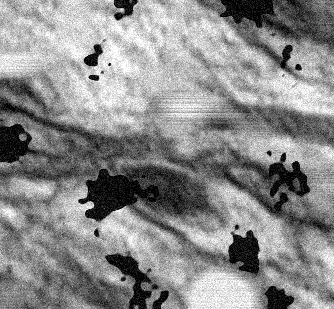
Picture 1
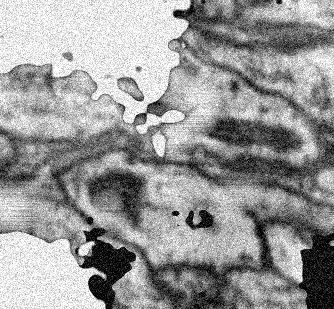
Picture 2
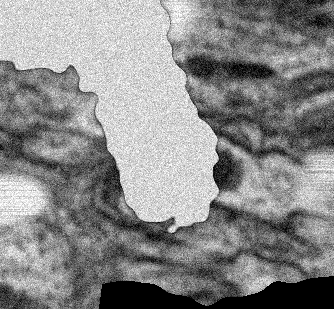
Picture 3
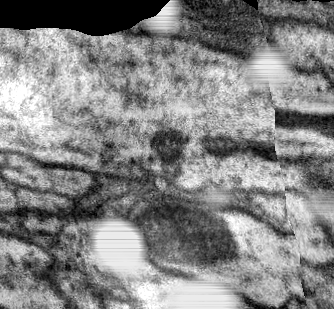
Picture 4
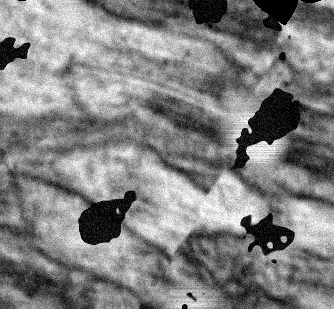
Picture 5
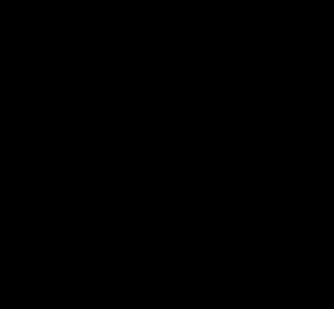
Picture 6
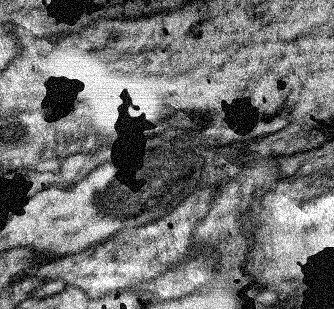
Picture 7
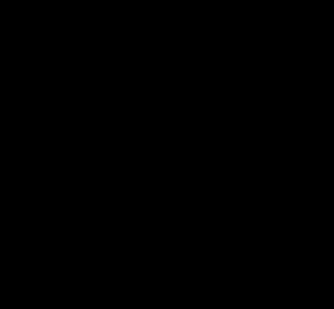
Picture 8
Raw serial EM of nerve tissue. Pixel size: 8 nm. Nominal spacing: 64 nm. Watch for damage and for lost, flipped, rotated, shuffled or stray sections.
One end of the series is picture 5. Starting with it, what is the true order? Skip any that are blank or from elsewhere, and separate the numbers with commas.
5, 2, 1, 4, 7, 3

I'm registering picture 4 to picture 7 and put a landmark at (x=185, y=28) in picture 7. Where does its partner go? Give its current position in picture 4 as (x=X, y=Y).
(x=182, y=67)

